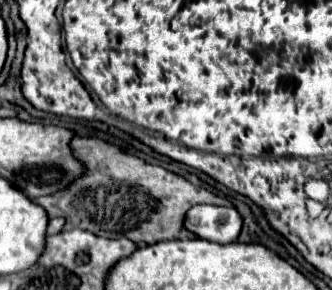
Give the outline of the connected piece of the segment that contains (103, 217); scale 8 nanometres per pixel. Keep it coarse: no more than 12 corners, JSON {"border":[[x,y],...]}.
{"border":[[88,136],[84,174],[32,200],[64,230],[138,246],[194,238],[228,200]]}

